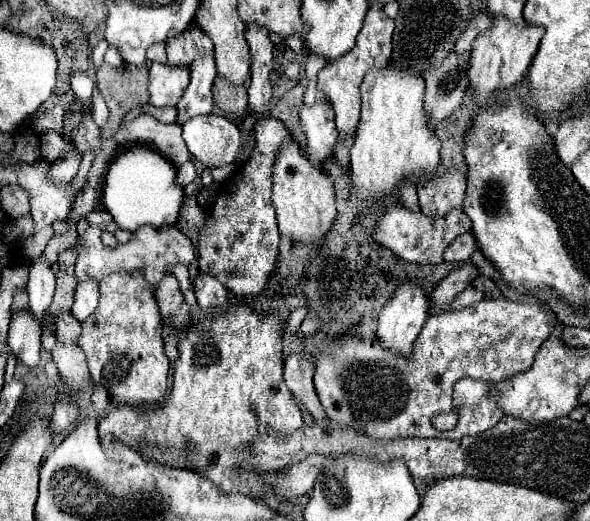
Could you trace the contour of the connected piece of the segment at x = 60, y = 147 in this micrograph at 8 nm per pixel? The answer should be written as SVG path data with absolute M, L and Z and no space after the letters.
M53 131L42 133L39 142L41 155L49 162L54 162L62 152L74 149L73 144L66 143L62 136Z

